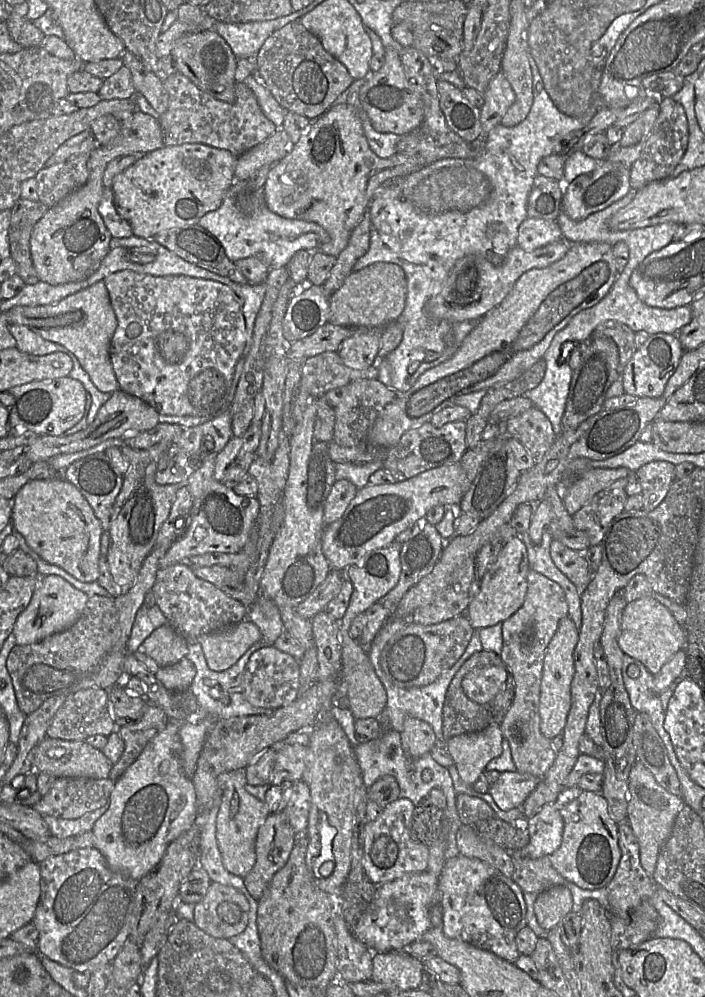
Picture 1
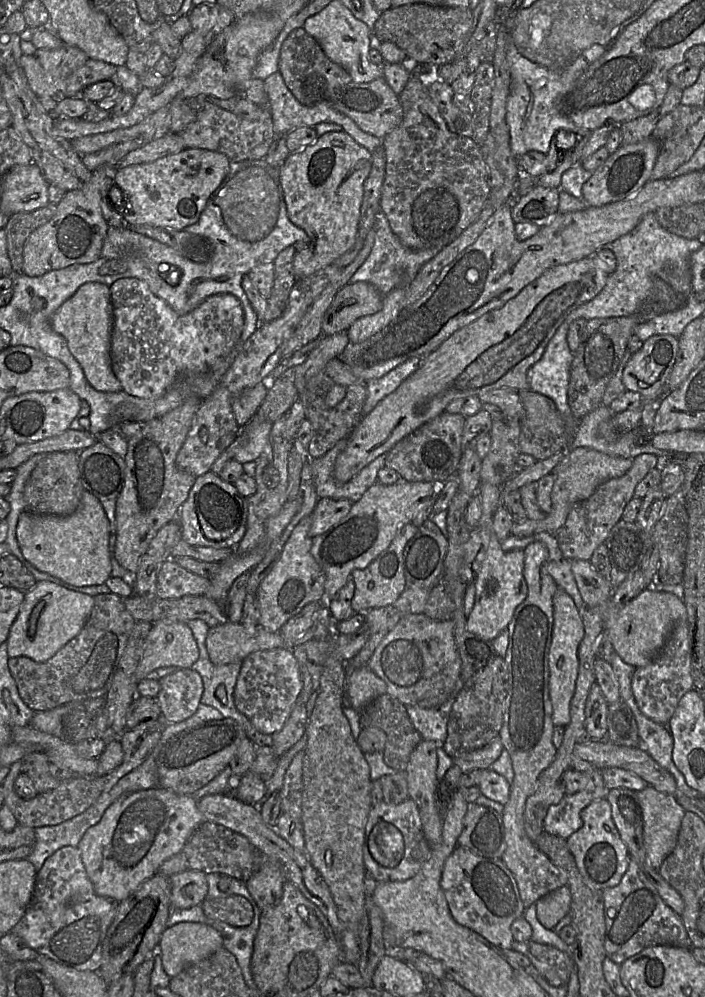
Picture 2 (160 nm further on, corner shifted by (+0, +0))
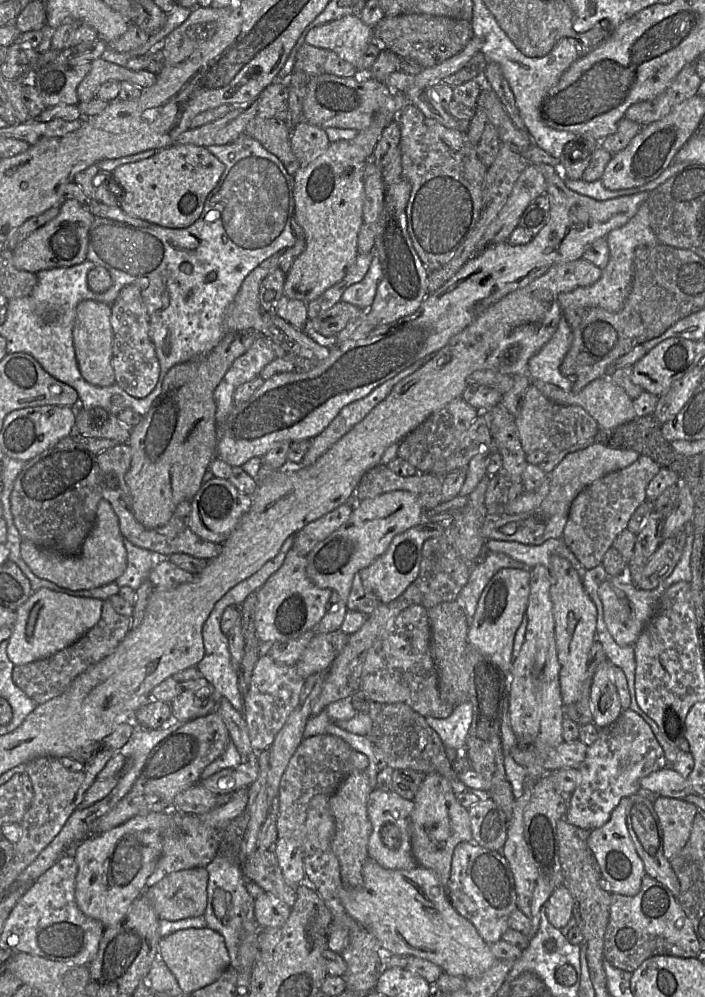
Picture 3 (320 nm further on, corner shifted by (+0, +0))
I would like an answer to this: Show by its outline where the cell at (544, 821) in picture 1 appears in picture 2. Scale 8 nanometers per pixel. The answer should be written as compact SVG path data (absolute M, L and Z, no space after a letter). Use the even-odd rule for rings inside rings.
M592 770L590 781L585 789L565 795L557 805L549 807L545 816L544 831L568 839L583 825L582 810L594 800L604 799L609 789L605 786L602 770Z

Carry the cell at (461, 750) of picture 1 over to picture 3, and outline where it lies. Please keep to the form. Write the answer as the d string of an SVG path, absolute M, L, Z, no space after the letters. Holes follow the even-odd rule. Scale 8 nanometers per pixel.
M368 857L362 868L360 887L349 889L342 884L339 898L349 916L378 940L385 955L425 959L438 965L447 974L466 979L482 975L497 961L490 944L485 942L474 925L453 907L446 888L436 874L427 868L416 866L410 870L386 869Z

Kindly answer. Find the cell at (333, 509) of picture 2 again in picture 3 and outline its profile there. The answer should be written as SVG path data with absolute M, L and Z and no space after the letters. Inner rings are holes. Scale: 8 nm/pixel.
M343 504L308 523L294 537L292 547L302 556L306 556L320 541L342 526L350 517L352 508Z

